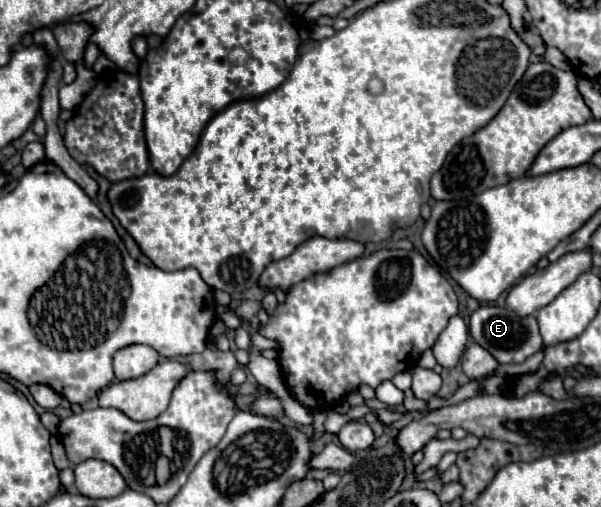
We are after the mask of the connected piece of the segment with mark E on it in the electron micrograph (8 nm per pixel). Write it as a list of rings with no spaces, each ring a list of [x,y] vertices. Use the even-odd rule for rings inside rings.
[[[480,306],[470,316],[470,336],[476,344],[488,350],[500,364],[522,364],[526,358],[542,350],[542,336],[534,316],[518,316],[506,306]]]

